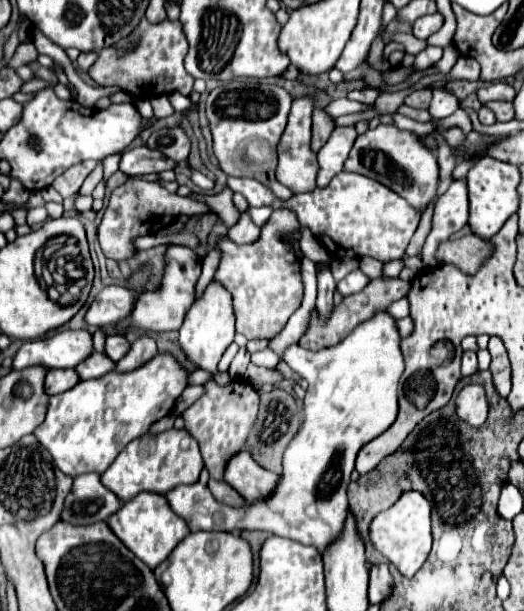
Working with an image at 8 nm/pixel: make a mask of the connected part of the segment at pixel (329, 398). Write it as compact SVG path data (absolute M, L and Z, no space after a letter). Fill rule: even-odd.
M381 311L335 347L309 351L289 345L281 359L307 379L309 387L303 399L305 419L283 453L283 473L275 491L243 507L225 507L207 489L210 475L204 467L197 483L179 485L165 495L171 509L187 521L191 531L267 531L323 551L343 529L349 511L349 475L355 469L357 451L397 419L397 383L405 369L399 341L395 319Z

